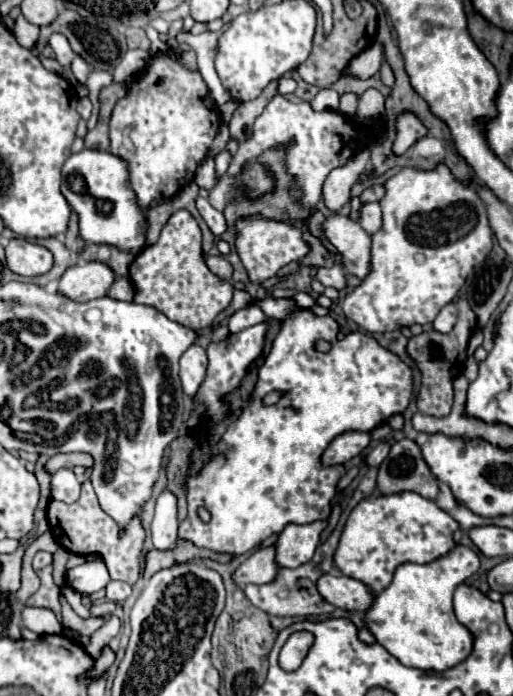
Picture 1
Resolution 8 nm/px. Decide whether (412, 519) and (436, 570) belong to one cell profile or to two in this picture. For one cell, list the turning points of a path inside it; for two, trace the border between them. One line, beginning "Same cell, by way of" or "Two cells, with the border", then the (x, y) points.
Two cells, with the border (394, 574), (394, 570), (406, 562), (423, 564), (435, 561), (437, 557), (442, 557), (442, 554), (449, 553), (456, 544)

